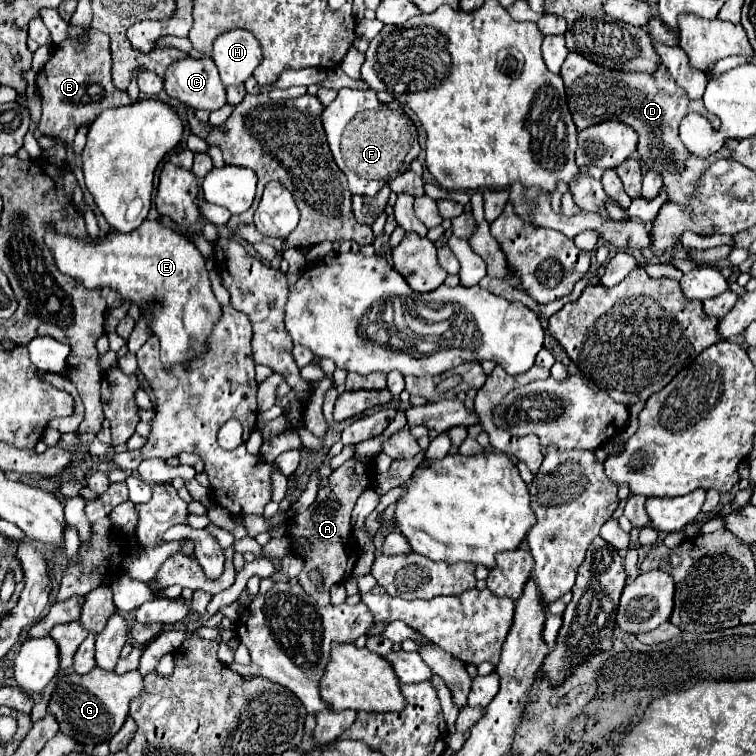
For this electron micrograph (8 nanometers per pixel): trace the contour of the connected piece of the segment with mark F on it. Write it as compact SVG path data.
M352 88L338 90L336 100L324 110L324 130L328 136L328 144L330 144L334 162L346 174L350 192L358 194L358 196L374 196L376 192L380 192L384 186L390 184L392 178L396 178L398 174L408 170L412 160L418 158L418 154L422 150L418 144L416 126L410 120L410 116L400 110L390 108L388 104L382 104L376 98L374 90L352 90Z

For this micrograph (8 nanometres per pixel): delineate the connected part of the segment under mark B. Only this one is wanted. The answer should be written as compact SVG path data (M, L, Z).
M96 30L90 32L90 40L84 44L80 42L80 50L68 46L56 46L50 60L44 64L44 68L36 74L36 86L42 98L42 118L38 124L38 130L42 134L52 134L64 140L66 144L72 144L76 130L80 124L92 124L94 118L106 110L116 106L130 104L130 96L124 90L116 90L110 76L110 48L108 48L108 36L100 34Z

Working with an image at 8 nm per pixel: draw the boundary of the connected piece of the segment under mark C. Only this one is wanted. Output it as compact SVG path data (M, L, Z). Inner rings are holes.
M188 56L172 62L164 76L164 90L170 98L208 112L220 110L226 104L226 90L220 82L218 68L208 56L200 60Z

